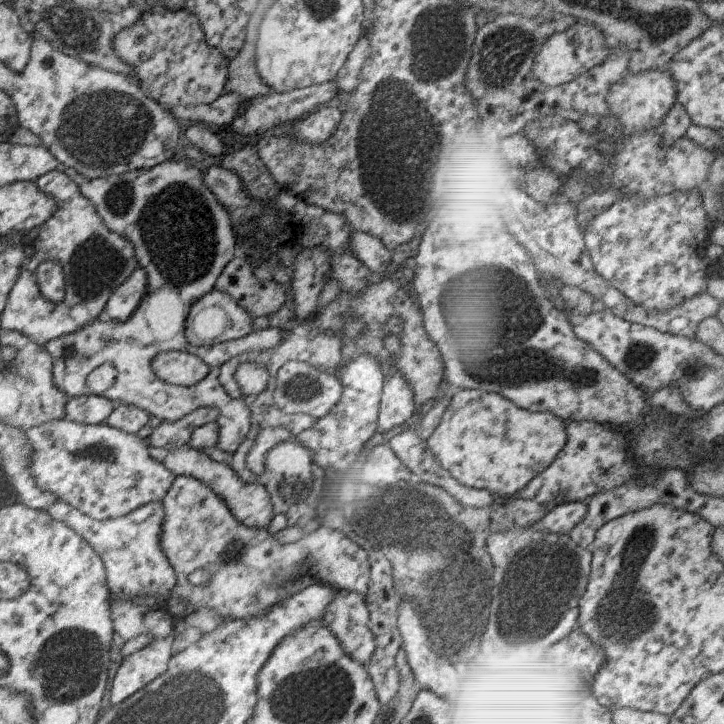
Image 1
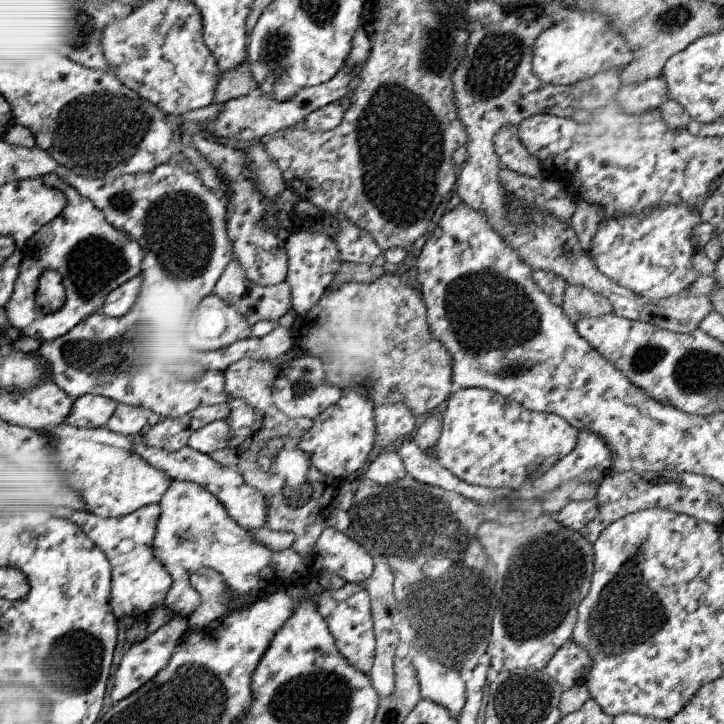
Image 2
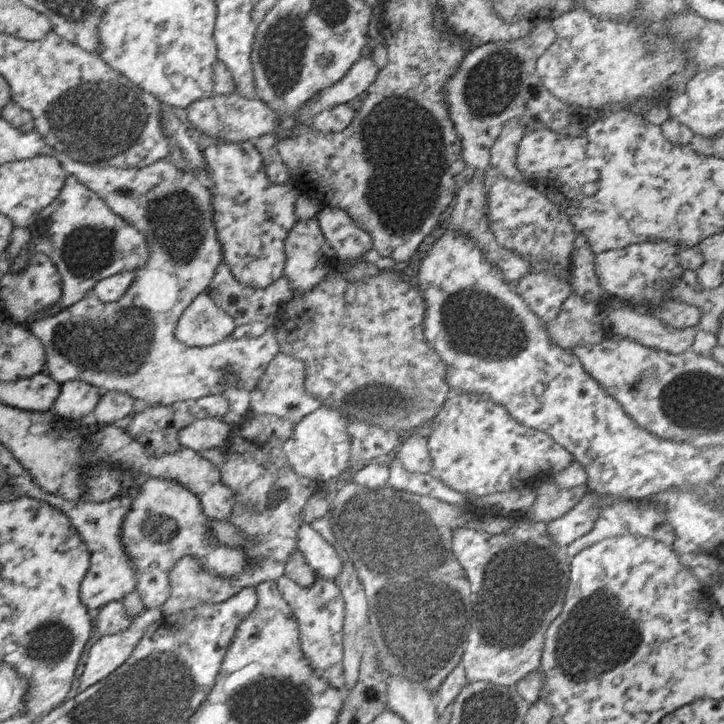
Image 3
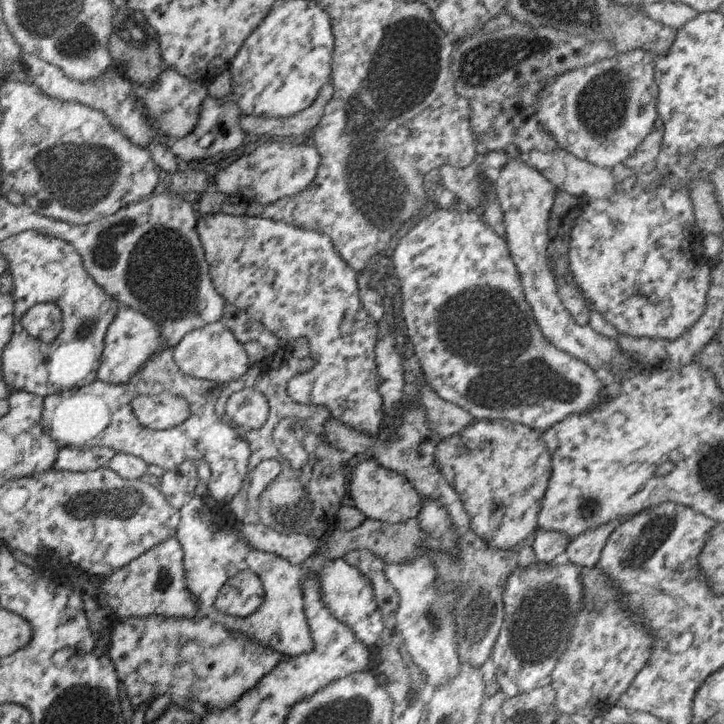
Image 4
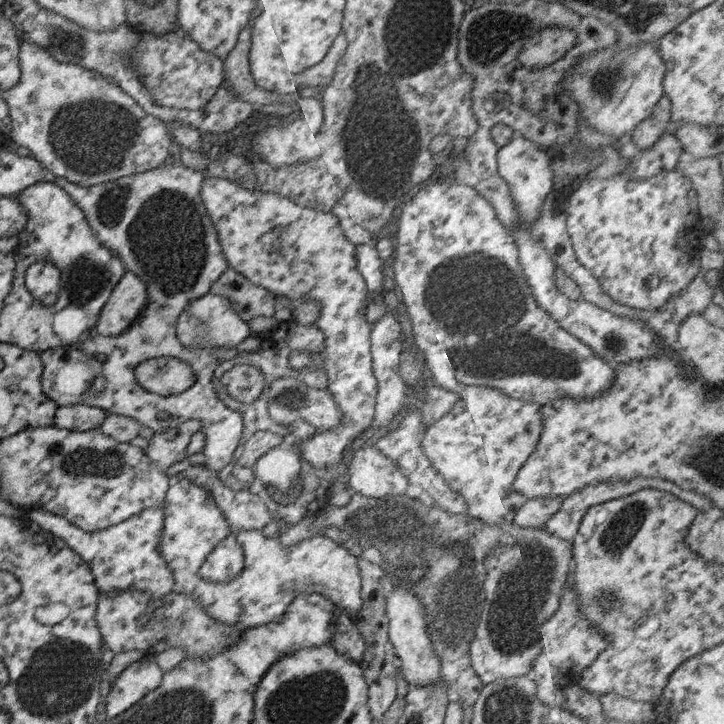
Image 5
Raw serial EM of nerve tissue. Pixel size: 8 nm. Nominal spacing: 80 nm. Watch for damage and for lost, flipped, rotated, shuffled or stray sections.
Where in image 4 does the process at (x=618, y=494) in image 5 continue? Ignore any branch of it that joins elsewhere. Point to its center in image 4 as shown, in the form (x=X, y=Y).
(x=583, y=549)

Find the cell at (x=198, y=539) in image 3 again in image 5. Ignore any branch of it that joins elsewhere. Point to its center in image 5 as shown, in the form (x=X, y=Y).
(x=193, y=526)

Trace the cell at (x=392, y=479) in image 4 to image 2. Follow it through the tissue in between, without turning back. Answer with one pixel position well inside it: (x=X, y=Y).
(x=388, y=468)

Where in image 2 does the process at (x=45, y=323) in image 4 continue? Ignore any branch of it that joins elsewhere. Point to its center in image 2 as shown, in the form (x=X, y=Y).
(x=49, y=297)

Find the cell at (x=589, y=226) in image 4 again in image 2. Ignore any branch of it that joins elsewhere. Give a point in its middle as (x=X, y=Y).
(x=650, y=253)

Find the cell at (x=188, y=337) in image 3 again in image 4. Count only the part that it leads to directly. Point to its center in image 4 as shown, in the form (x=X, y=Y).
(x=212, y=354)

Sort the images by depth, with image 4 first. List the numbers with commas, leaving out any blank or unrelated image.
4, 5, 1, 2, 3

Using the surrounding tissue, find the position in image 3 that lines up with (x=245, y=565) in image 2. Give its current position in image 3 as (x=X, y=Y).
(x=220, y=560)

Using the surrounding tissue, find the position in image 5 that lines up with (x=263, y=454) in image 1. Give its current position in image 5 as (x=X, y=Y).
(x=256, y=463)

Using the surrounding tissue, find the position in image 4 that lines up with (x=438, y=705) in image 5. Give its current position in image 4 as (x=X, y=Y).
(x=464, y=721)

